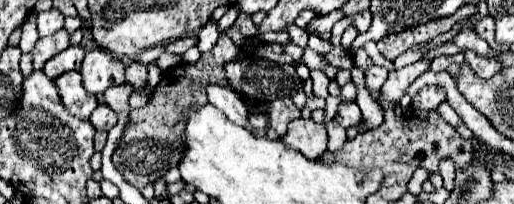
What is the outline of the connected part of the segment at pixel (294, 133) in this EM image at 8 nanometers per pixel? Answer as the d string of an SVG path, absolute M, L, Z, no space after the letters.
M298 118L288 124L288 134L282 136L282 140L286 146L300 150L308 160L318 160L326 152L328 134L322 124Z

